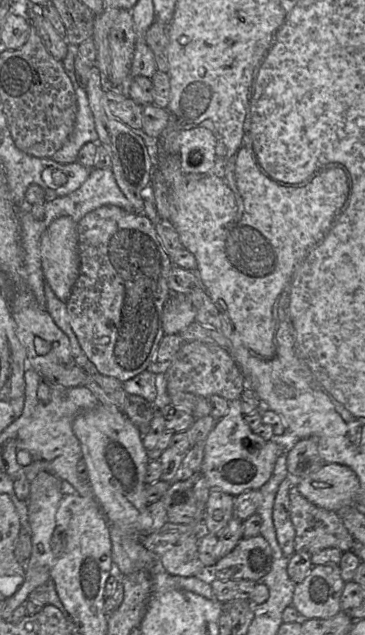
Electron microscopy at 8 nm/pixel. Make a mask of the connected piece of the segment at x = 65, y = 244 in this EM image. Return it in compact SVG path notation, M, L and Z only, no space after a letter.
M70 216L51 222L41 236L41 268L55 296L66 302L79 274L77 223Z

